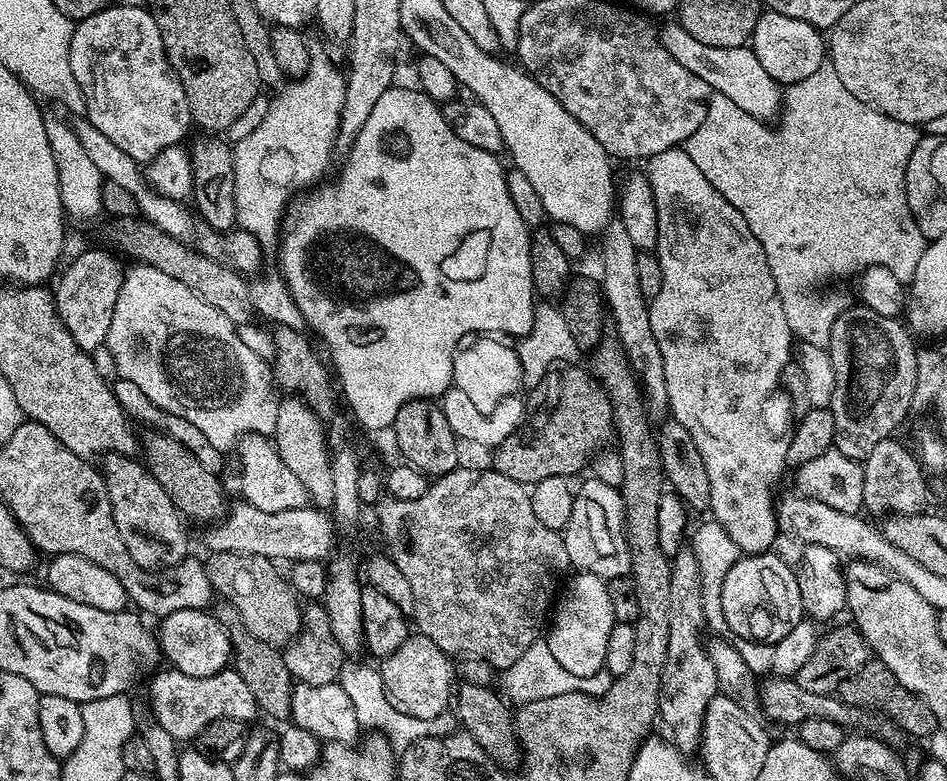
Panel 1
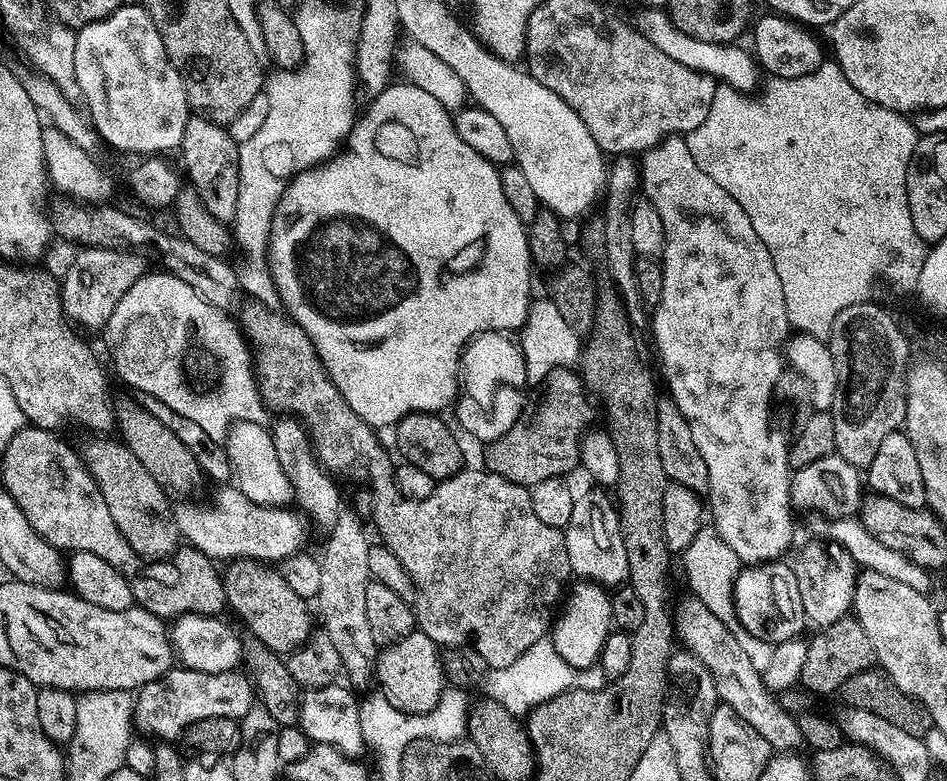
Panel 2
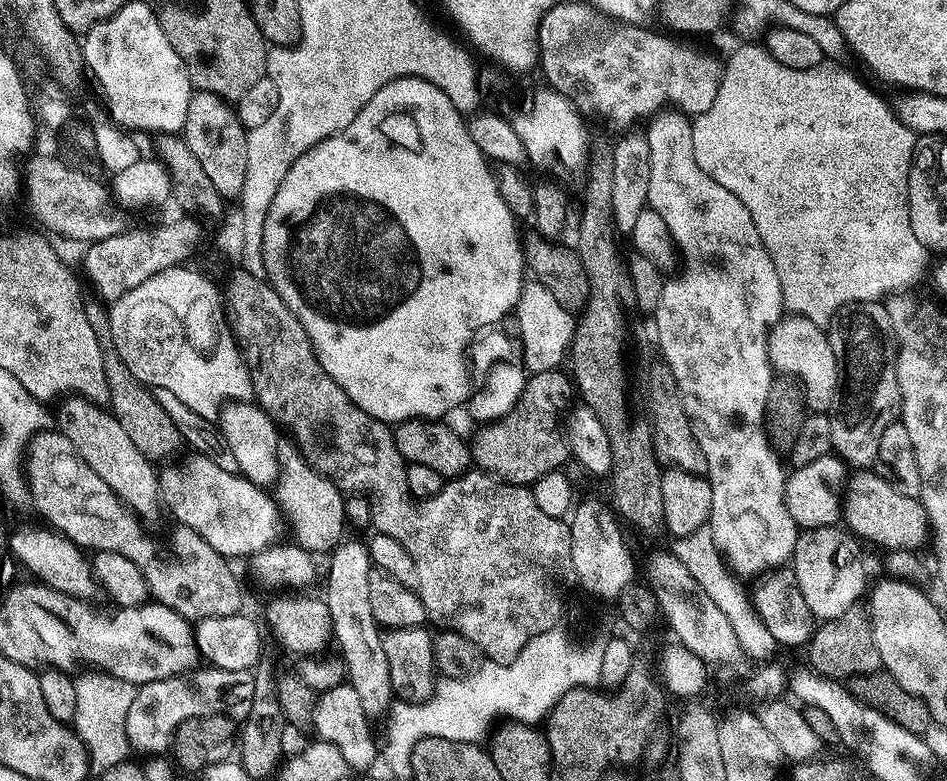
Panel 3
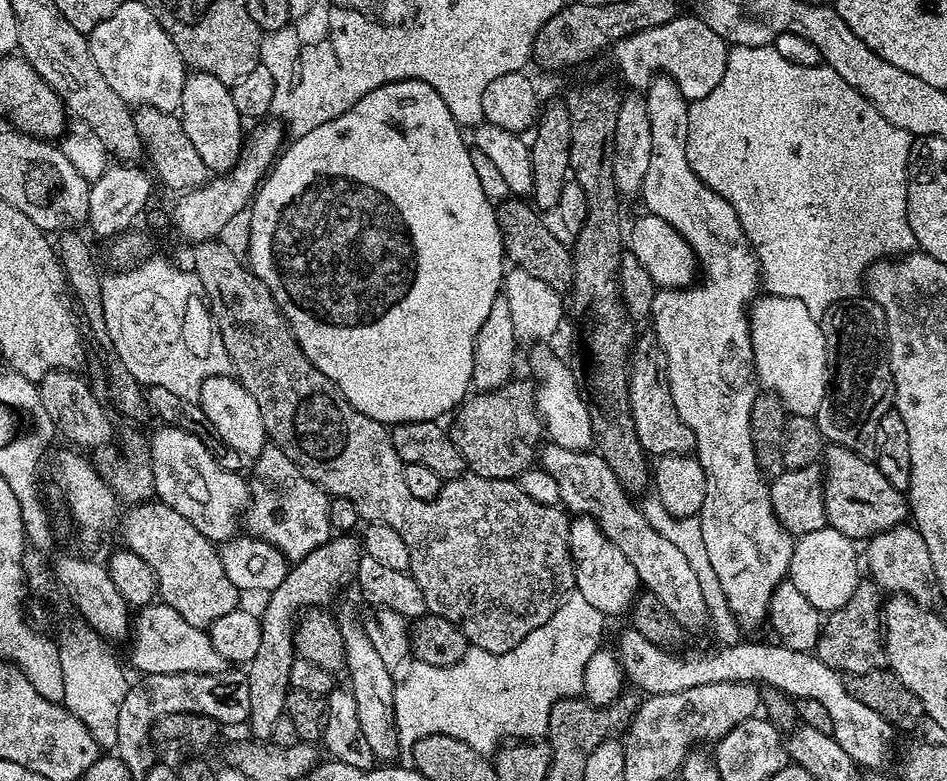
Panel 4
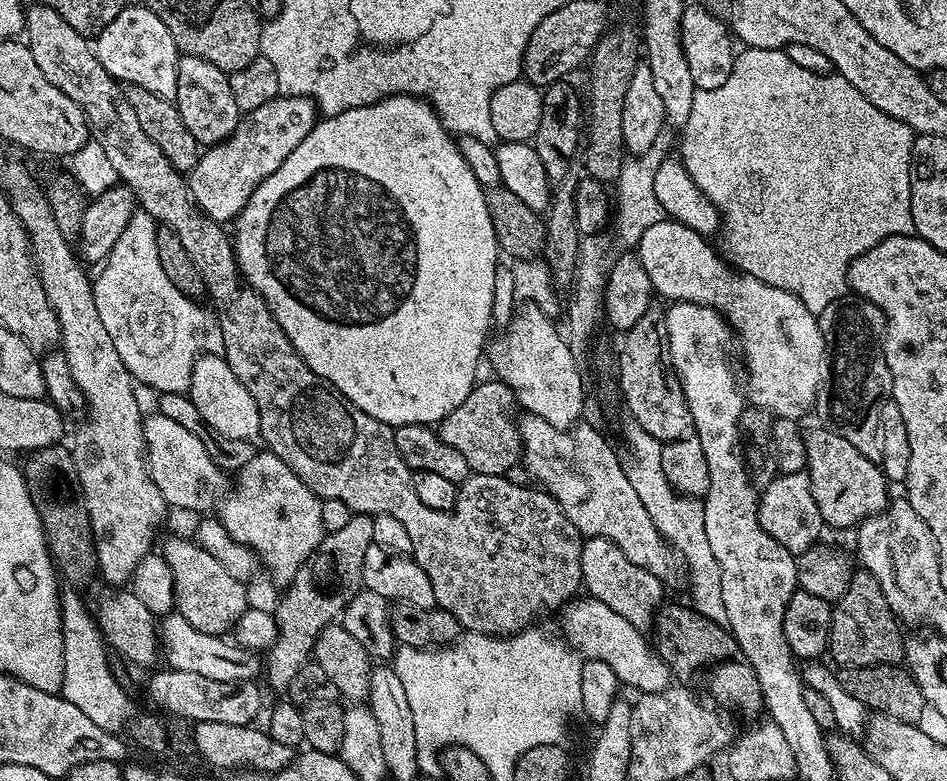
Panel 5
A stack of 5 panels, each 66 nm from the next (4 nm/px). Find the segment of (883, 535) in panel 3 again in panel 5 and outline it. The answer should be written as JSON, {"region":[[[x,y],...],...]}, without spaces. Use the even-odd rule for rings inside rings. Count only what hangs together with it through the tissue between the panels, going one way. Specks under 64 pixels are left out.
{"region":[[[827,426],[819,427],[804,432],[806,471],[814,502],[818,502],[818,514],[822,514],[829,529],[855,529],[869,516],[877,516],[889,505],[890,495],[884,489],[884,471],[877,461],[866,458],[866,454],[858,450],[858,446],[850,446],[850,442],[842,438],[842,434],[833,432]]]}

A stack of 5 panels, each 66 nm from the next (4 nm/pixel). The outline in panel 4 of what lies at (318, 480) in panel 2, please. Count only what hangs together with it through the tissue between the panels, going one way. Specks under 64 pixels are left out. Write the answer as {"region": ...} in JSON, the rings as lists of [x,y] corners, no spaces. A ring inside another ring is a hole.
{"region":[[[267,443],[259,456],[255,457],[252,468],[252,476],[248,480],[248,495],[250,497],[246,515],[243,517],[244,524],[249,533],[254,537],[265,540],[270,546],[274,546],[285,556],[289,562],[301,560],[306,554],[310,554],[318,546],[322,546],[328,540],[331,540],[334,533],[332,523],[330,522],[330,499],[324,489],[319,488],[310,478],[304,476],[304,472],[286,454],[280,447],[274,443]]]}

